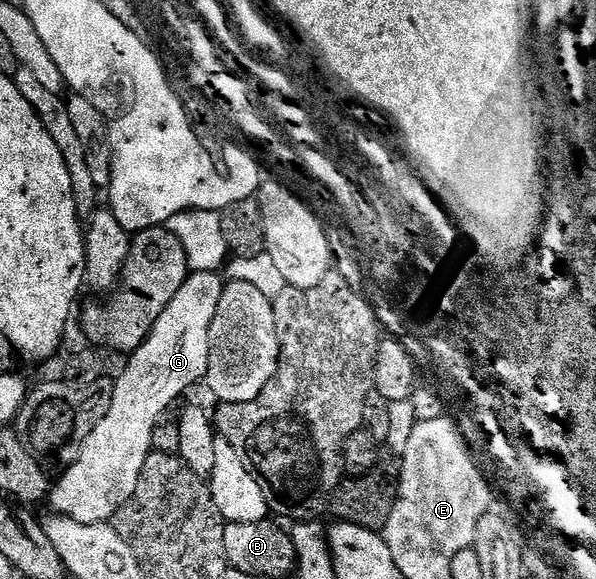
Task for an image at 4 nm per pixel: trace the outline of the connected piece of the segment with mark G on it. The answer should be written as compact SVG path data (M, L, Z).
M194 271L186 278L186 281L180 287L180 291L176 291L176 299L172 299L172 303L168 303L168 307L164 307L164 315L160 315L160 319L156 319L156 327L152 327L152 331L148 335L148 339L132 354L129 354L126 370L114 381L114 394L112 395L112 403L108 407L108 411L104 415L104 419L100 419L100 423L96 423L94 430L88 435L88 439L84 439L78 445L78 456L69 462L70 465L62 473L62 478L53 482L52 488L48 494L48 505L51 505L55 514L74 519L76 523L92 523L100 525L111 520L111 517L120 511L120 507L124 507L124 503L128 503L134 492L137 491L137 483L140 481L141 471L144 468L145 460L148 459L150 453L155 448L154 444L154 428L158 425L158 420L166 413L166 408L181 395L185 389L190 389L194 384L201 382L208 371L208 359L210 358L210 348L208 347L208 331L212 327L212 315L216 315L216 306L220 303L220 295L224 284L223 278L217 277L214 271Z

